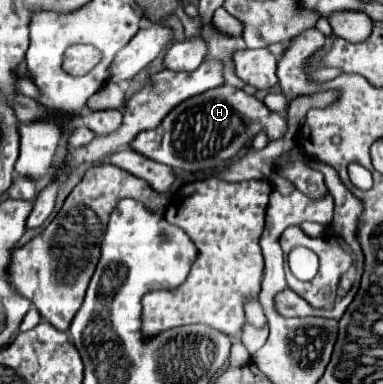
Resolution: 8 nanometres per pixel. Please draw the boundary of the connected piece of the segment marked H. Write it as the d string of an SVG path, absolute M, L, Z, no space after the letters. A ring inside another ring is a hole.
M221 85L179 103L169 111L157 129L141 131L129 143L129 147L143 157L163 163L175 171L195 173L223 165L227 159L237 155L245 141L255 137L259 129L265 129L273 141L281 139L287 133L287 115L267 113L267 107L253 95L247 95L235 87Z

